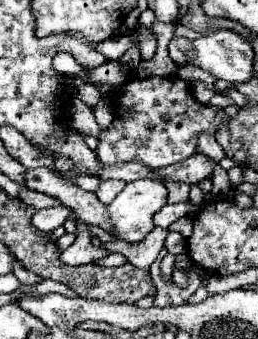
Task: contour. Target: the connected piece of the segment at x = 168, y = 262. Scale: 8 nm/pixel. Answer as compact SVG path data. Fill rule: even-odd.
M167 253L161 262L161 274L165 282L173 282L172 271L174 266L174 255Z

